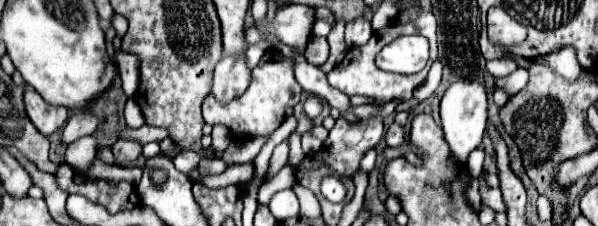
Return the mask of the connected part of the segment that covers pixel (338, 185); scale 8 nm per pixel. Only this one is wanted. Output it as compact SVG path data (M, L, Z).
M326 176L324 182L322 182L322 194L330 202L342 202L344 196L346 196L346 188L344 188L344 184L336 176Z

